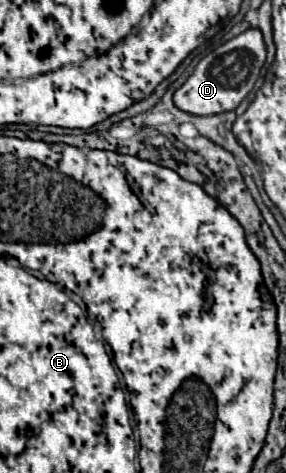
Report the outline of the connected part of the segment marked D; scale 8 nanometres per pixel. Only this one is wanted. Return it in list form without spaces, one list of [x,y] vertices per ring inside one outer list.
[[[248,28],[246,32],[228,40],[226,44],[222,44],[220,48],[216,48],[214,52],[210,52],[198,62],[194,74],[186,80],[186,84],[180,90],[176,90],[174,104],[180,110],[196,114],[196,116],[208,116],[208,114],[234,110],[246,98],[246,94],[254,88],[264,62],[266,62],[264,36],[258,28]]]

